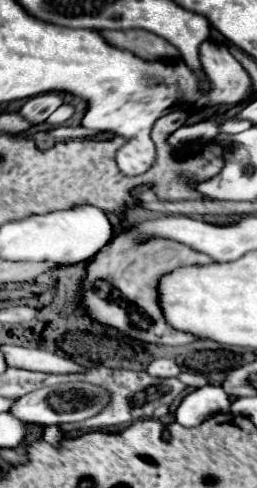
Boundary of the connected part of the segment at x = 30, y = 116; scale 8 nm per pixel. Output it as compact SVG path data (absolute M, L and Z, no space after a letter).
M43 93L37 95L33 99L29 99L23 107L21 107L21 115L31 121L33 125L47 121L47 117L63 103L63 97L59 93Z

